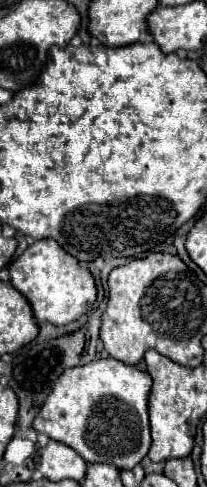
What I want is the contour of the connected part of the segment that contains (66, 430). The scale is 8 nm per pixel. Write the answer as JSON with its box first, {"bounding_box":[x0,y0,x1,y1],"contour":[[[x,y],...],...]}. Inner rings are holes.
{"bounding_box":[34,357,152,469],"contour":[[[108,357],[72,367],[54,383],[54,391],[34,419],[34,429],[72,447],[88,463],[110,463],[118,469],[132,469],[146,457],[152,445],[148,419],[150,393],[152,379],[136,365],[118,363]]]}

